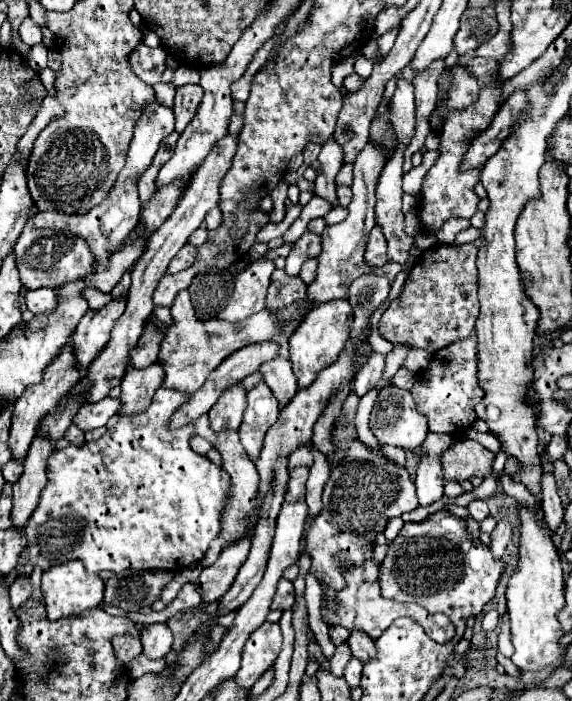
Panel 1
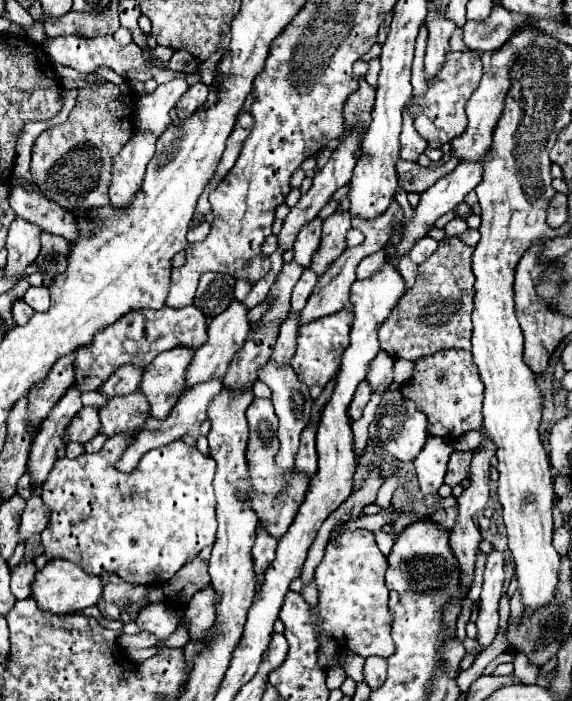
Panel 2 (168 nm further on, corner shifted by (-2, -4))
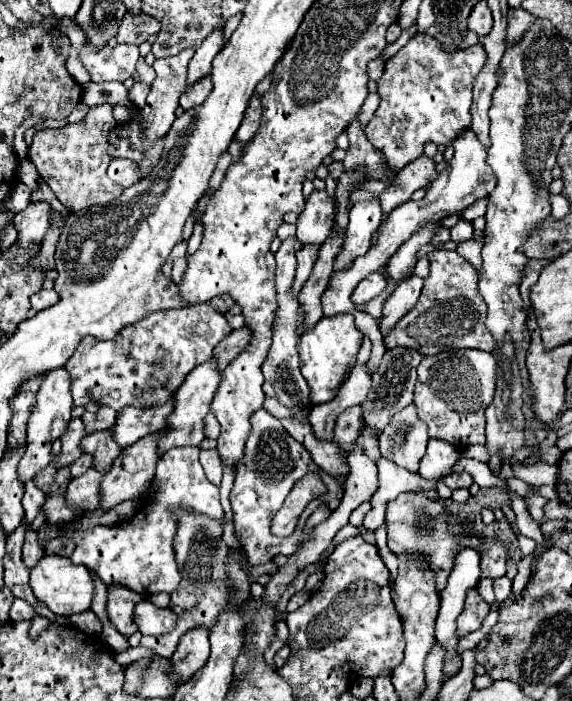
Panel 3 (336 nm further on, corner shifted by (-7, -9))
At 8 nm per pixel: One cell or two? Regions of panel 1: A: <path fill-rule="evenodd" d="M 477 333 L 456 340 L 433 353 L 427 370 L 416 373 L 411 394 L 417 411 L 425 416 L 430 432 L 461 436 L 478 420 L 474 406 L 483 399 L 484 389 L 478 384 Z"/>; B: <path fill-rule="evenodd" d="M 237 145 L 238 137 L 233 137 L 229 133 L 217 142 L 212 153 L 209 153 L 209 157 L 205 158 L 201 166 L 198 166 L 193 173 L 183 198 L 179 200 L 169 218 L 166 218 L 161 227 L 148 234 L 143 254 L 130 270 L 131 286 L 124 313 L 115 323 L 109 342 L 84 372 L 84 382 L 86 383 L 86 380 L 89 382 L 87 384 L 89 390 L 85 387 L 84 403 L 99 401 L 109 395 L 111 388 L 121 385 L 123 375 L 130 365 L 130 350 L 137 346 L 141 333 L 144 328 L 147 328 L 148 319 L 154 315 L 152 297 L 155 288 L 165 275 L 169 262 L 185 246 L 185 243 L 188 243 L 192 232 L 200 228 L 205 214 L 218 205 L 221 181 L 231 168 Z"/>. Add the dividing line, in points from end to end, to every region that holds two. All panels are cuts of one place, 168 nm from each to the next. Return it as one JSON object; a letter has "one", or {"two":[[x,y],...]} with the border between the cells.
{"A":"one","B":"one"}

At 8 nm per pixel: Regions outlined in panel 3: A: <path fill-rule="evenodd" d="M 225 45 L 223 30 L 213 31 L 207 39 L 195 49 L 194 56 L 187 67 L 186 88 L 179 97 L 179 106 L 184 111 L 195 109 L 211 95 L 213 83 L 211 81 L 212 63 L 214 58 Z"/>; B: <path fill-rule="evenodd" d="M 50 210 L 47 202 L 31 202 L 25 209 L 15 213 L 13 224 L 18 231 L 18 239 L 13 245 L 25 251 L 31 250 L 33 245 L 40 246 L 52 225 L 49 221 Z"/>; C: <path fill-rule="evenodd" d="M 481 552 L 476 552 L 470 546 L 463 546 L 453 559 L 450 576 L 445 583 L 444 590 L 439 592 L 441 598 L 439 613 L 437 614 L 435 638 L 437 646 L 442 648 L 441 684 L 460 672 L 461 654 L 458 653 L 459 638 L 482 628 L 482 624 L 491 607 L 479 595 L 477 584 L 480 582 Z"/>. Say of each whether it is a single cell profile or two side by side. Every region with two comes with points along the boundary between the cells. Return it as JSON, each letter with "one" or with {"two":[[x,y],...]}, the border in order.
{"A":{"two":[[210,76],[206,75],[199,78],[186,88]]},"B":"one","C":{"two":[[476,587],[473,586],[465,594],[463,611],[458,616],[456,622],[459,637]]}}

